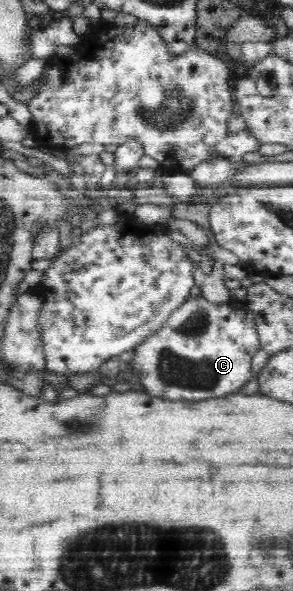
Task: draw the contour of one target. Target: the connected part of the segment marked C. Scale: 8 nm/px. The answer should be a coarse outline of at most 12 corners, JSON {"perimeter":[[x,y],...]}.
{"perimeter":[[190,298],[137,347],[143,392],[228,397],[260,350],[244,304]]}

